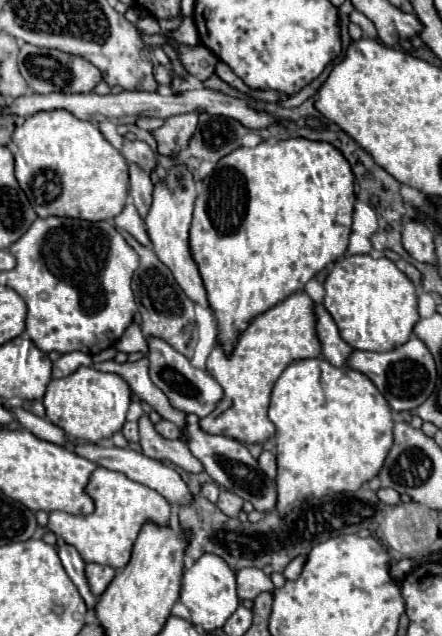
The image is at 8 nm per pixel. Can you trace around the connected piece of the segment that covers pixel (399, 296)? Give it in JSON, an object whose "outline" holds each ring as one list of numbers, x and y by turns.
{"outline":[[344,255,334,263,330,275,326,277,324,287,326,287,324,307,332,315,332,319,336,321,336,325,340,329,340,337,352,349,362,349,362,351,394,349,394,347,408,341,416,321,420,319,414,283,388,257,372,259,370,255]]}

